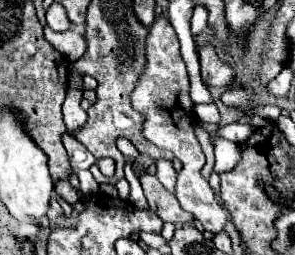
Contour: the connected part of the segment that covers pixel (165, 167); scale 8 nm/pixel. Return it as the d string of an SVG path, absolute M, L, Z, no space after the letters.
M158 159L156 161L156 177L160 179L160 183L170 189L174 193L174 181L176 181L176 171L172 167L172 161L168 159Z

